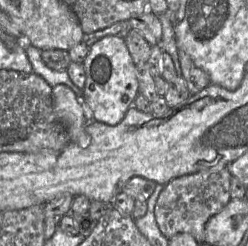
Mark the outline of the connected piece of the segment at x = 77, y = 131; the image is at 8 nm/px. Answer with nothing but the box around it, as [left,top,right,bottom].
[52,84,90,148]

